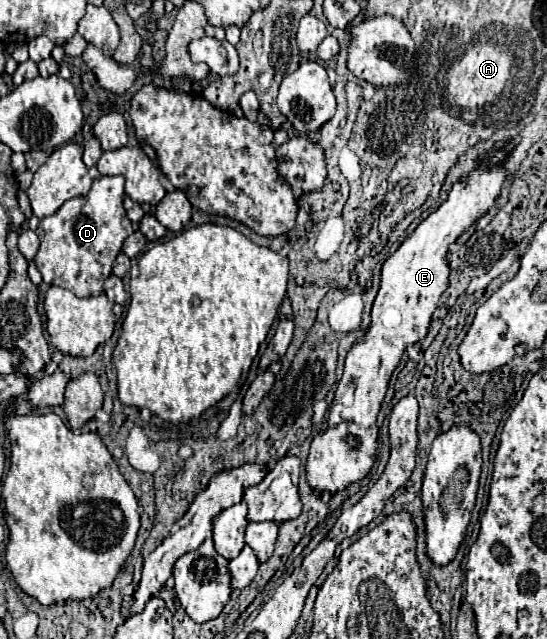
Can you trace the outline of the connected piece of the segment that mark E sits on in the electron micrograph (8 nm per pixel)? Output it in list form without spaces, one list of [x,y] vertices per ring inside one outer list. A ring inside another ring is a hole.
[[[486,160],[478,170],[466,176],[466,182],[454,184],[448,192],[448,200],[424,222],[420,222],[412,236],[408,236],[384,262],[382,284],[372,306],[372,322],[368,332],[350,348],[326,424],[310,444],[306,480],[316,494],[336,494],[370,474],[378,450],[378,412],[386,396],[390,376],[400,364],[406,346],[416,344],[428,334],[432,312],[436,310],[442,292],[448,288],[448,246],[476,218],[492,208],[500,194],[504,176],[506,170],[502,164],[490,170]]]

